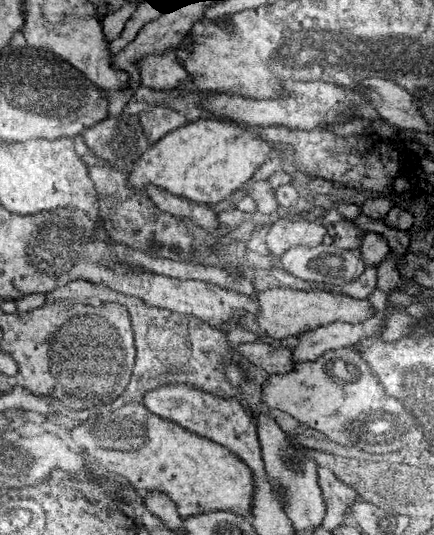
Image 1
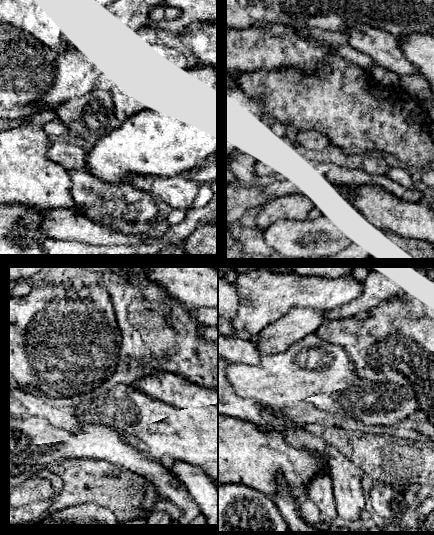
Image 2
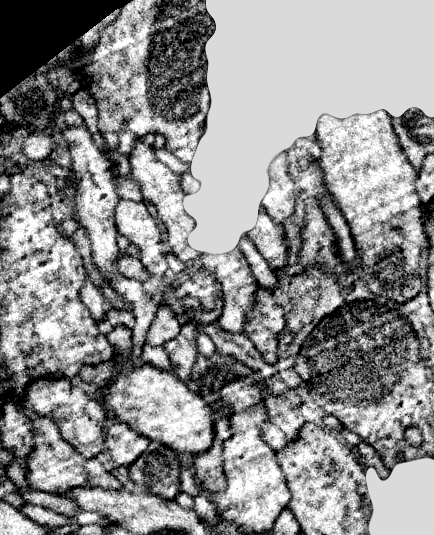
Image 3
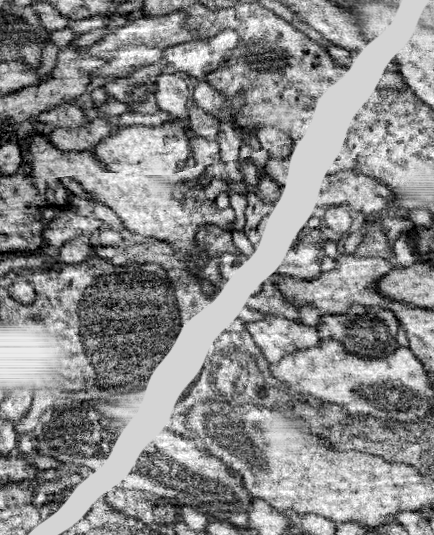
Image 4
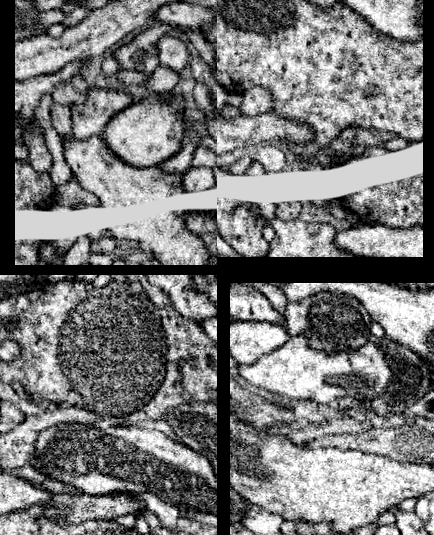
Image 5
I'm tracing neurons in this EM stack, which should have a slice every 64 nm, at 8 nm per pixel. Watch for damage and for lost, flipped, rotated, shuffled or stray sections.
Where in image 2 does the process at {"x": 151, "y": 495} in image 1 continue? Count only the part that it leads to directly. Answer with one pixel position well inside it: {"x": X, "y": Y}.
{"x": 201, "y": 488}

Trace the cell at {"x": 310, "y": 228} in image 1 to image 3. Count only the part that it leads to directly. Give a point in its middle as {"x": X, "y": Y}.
{"x": 131, "y": 266}

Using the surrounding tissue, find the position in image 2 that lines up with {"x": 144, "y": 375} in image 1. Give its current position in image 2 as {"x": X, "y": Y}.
{"x": 130, "y": 355}

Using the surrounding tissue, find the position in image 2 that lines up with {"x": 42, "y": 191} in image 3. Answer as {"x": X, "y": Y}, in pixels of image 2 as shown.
{"x": 415, "y": 168}

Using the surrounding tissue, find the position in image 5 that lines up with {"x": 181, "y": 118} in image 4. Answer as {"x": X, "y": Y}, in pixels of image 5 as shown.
{"x": 186, "y": 81}

